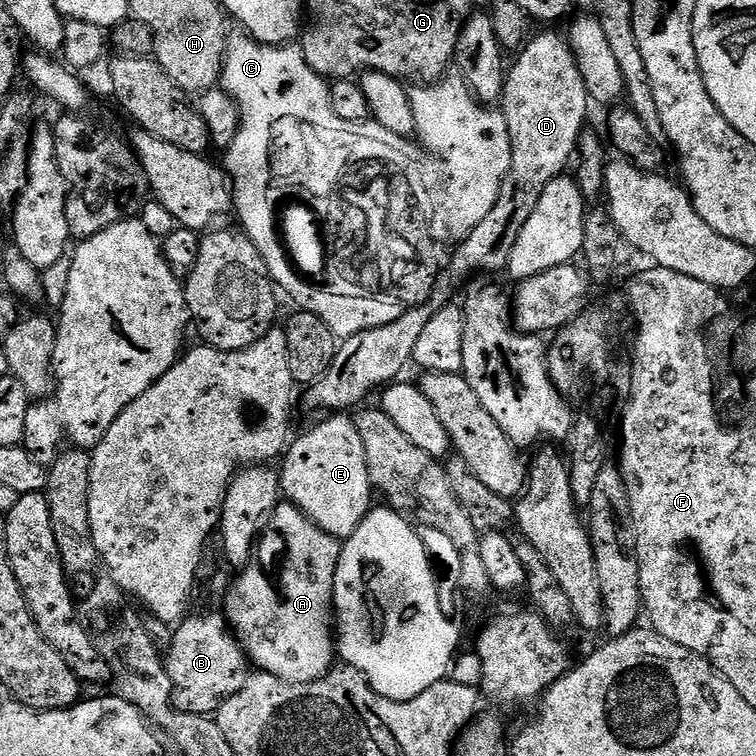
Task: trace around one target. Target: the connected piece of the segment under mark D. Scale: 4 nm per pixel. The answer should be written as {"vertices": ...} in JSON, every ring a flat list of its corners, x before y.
{"vertices":[[544,32,541,36,535,36,533,35,524,47,519,49,517,56,520,57,513,64,511,61,504,78,502,118,508,127,508,147,510,149,508,172,500,184,500,193,490,214,487,214,482,222,478,222,478,226,474,226,466,233,459,241,461,244,457,246,456,253,452,256,452,268,460,276,468,276,471,272,503,273,507,269,510,250,514,246,522,226,526,226,542,190,546,190,548,183,567,169,564,167,567,166,571,156,573,159,578,148,581,131,585,127,584,119,588,116,590,97,580,68,576,64,576,56,572,53,569,43,565,37,563,40,556,32]]}

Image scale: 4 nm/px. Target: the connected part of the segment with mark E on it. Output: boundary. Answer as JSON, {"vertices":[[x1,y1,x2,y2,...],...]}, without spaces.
{"vertices":[[332,414,324,420,321,424,316,424,313,428,308,428,296,441,293,439,291,443,287,445,286,451,283,453,282,461,284,460,284,469,279,469,278,475,280,478,280,491,282,493,283,499,287,503,295,505,296,508,300,510,318,528,321,532,331,538,347,538,354,534,354,530,365,518,368,517,370,509,373,507,374,501,372,501,372,496,374,497,374,489,372,487,372,481,368,478,368,463,364,461,364,444,360,440,360,433,358,431,357,425,355,423,351,424,348,421,349,417,344,414]]}

